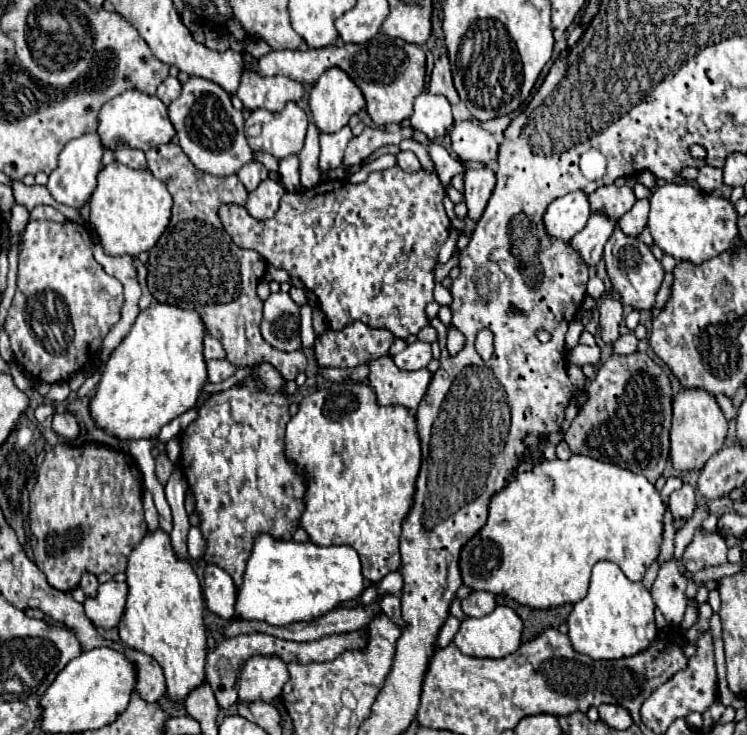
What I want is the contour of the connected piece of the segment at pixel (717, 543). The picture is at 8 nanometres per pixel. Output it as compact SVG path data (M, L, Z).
M697 529L691 545L683 553L687 571L701 571L705 567L727 563L727 545L721 533L703 533Z

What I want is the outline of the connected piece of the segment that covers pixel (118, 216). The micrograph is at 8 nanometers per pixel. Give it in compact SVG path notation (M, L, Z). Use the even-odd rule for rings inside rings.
M121 163L105 165L97 175L97 189L91 197L91 225L99 235L99 241L107 255L139 255L149 251L165 227L169 225L173 199L163 181L159 181L151 171L135 171Z

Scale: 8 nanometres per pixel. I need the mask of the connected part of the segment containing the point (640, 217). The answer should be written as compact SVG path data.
M641 199L633 205L633 209L629 213L625 213L617 225L623 233L631 235L631 237L639 237L641 231L645 229L647 225L647 213L649 213L649 201L647 199Z

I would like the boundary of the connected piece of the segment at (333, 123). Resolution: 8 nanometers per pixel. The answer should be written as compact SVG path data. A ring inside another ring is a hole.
M327 69L311 91L309 107L317 129L335 133L349 123L353 113L365 109L365 97L343 69Z

